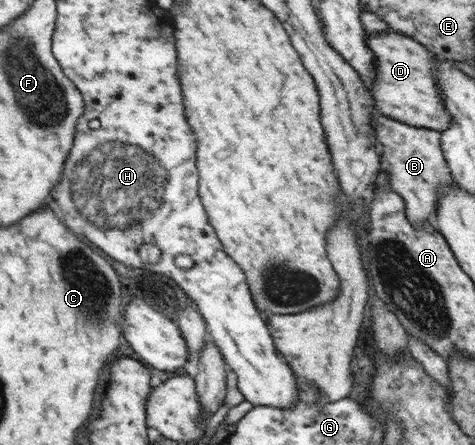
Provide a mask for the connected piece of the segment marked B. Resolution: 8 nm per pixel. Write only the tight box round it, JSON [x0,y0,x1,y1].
[372,112,457,230]

